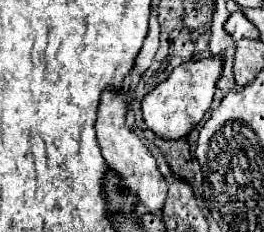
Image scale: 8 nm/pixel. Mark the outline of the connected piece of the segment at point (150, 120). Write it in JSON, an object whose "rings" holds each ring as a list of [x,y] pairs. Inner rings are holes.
{"rings":[[[217,57],[187,61],[171,71],[171,75],[149,91],[141,101],[141,113],[145,125],[161,139],[183,139],[199,125],[213,101],[215,83],[221,75],[221,61]]]}

